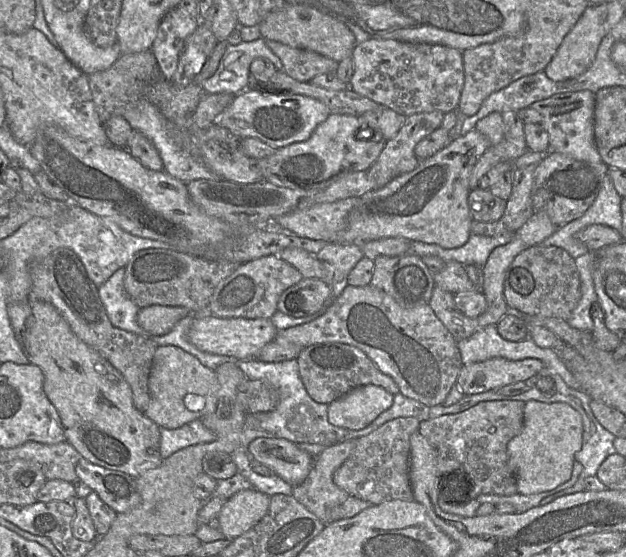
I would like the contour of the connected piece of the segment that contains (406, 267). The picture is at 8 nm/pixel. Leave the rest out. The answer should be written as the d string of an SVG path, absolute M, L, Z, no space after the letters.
M414 254L377 256L370 285L384 291L405 308L429 303L435 286L434 276Z

